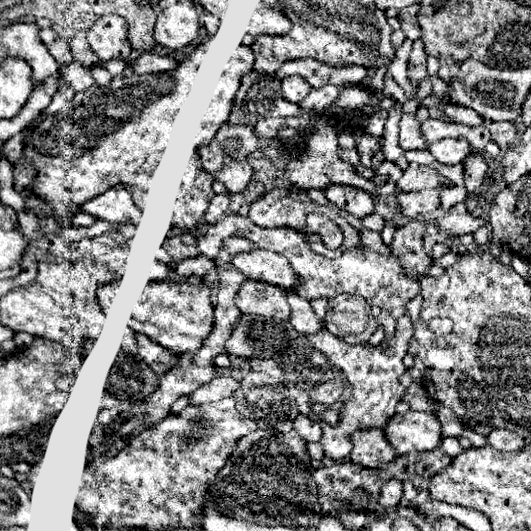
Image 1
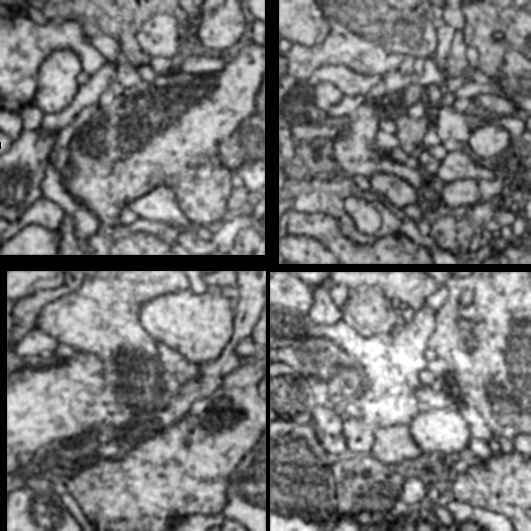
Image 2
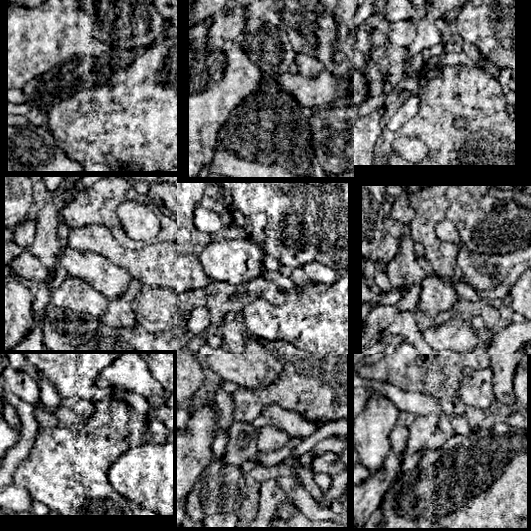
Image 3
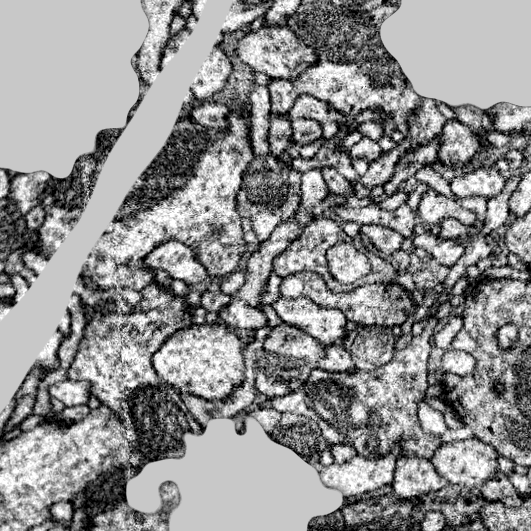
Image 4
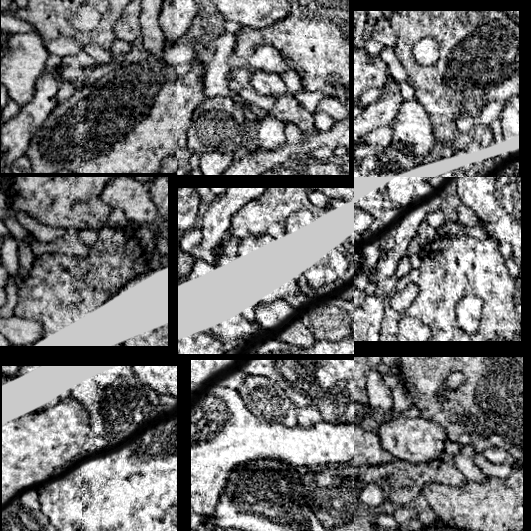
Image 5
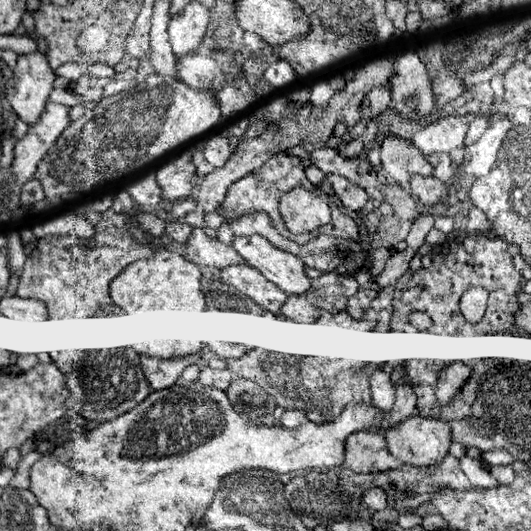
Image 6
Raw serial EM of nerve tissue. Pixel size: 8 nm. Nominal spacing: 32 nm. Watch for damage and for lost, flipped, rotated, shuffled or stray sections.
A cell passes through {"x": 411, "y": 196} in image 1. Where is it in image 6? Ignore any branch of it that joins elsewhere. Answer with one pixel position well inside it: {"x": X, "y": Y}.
{"x": 429, "y": 190}

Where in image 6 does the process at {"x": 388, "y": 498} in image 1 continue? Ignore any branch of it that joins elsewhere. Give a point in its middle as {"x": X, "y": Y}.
{"x": 376, "y": 499}

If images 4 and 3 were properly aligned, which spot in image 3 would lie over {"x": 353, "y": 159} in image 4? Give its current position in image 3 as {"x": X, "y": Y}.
{"x": 315, "y": 472}

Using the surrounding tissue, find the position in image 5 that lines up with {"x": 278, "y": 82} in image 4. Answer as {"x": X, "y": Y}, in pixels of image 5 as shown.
{"x": 244, "y": 28}

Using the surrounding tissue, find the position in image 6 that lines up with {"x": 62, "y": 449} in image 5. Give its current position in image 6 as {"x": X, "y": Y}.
{"x": 42, "y": 411}

